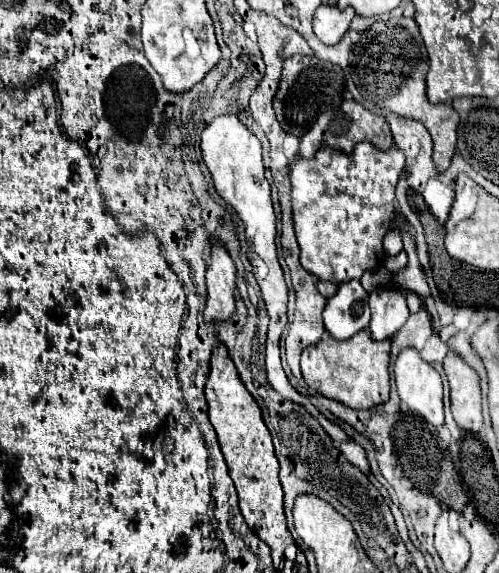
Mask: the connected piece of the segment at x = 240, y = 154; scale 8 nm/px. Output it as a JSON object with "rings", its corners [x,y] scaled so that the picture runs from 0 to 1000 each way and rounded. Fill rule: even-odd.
{"rings":[[[469,201],[433,204],[405,229],[405,239],[401,243],[405,243],[405,250],[401,250],[405,274],[409,274],[409,284],[413,284],[417,298],[421,298],[421,305],[425,305],[433,337],[477,372],[477,379],[485,382],[489,400],[493,400],[493,417],[497,417],[497,428],[501,428],[497,452],[505,459],[505,476],[509,476],[509,483],[513,483],[513,490],[521,497],[521,508],[525,508],[525,518],[529,518],[529,529],[533,529],[533,539],[537,539],[537,553],[541,553],[541,564],[537,564],[537,595],[533,595],[533,654],[537,654],[541,672],[565,693],[577,693],[577,696],[609,707],[641,735],[641,742],[649,745],[649,752],[669,766],[673,780],[693,794],[693,801],[705,812],[713,812],[729,829],[741,832],[741,812],[737,812],[729,780],[717,777],[717,773],[709,773],[709,770],[701,770],[701,766],[693,766],[693,756],[673,738],[665,738],[661,731],[653,731],[621,703],[621,696],[613,689],[597,686],[577,668],[577,658],[573,658],[573,651],[565,644],[565,634],[561,634],[561,585],[565,585],[565,574],[573,567],[577,501],[569,494],[569,476],[565,476],[565,466],[561,466],[557,449],[553,449],[553,424],[549,424],[549,414],[553,414],[553,379],[549,379],[545,347],[541,347],[541,319],[529,309],[521,246]]]}

